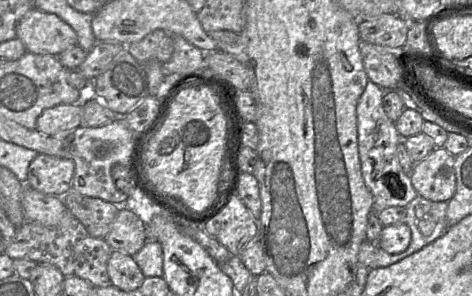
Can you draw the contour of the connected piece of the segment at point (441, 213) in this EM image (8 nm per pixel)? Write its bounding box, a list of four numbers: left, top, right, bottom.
[379,195,448,267]

